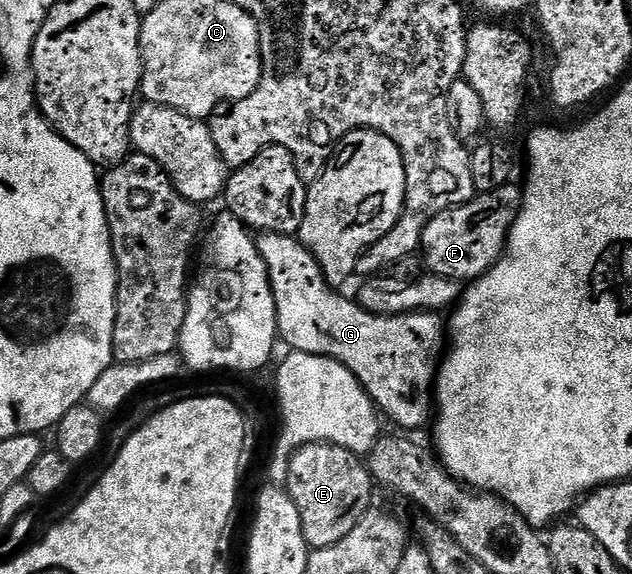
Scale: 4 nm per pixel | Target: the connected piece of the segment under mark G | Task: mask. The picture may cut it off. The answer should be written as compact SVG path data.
M267 231L257 236L256 242L260 257L268 269L276 301L278 339L286 342L290 351L323 355L340 361L370 394L375 408L392 422L402 427L422 427L428 418L428 423L432 415L432 392L444 354L443 316L432 311L409 311L407 315L373 315L353 298L345 299L341 290L328 285L312 253L308 253L306 246L295 236Z

